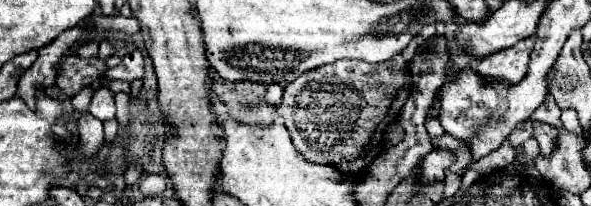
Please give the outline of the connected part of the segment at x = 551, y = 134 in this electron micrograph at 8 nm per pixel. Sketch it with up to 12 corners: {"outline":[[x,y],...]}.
{"outline":[[532,123],[540,153],[548,157],[556,147],[558,129]]}

